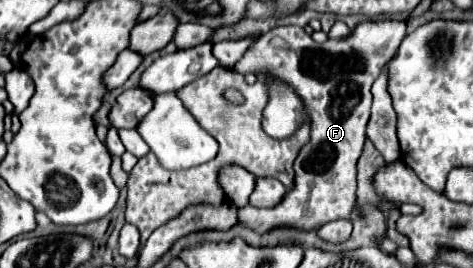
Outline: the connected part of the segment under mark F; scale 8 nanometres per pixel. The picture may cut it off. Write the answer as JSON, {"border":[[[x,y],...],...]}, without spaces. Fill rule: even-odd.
{"border":[[[385,20],[385,22],[363,22],[355,32],[345,40],[327,40],[325,44],[313,42],[303,28],[297,26],[279,26],[259,36],[257,42],[243,54],[235,64],[235,70],[241,74],[255,74],[259,80],[283,82],[295,90],[301,98],[309,118],[311,118],[311,138],[299,150],[295,158],[295,186],[285,194],[281,204],[273,208],[255,208],[243,206],[237,210],[239,222],[251,228],[257,234],[267,234],[273,228],[299,228],[299,230],[319,230],[323,224],[339,218],[349,218],[357,202],[357,160],[365,144],[365,126],[371,108],[371,84],[379,76],[381,68],[397,54],[399,44],[405,36],[403,20]]]}

